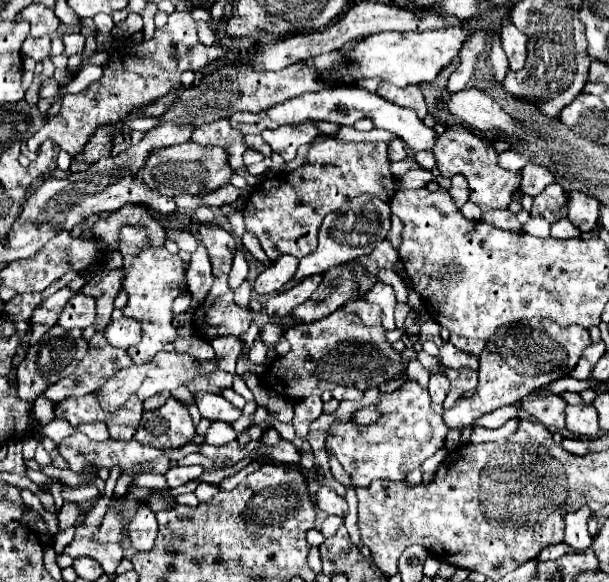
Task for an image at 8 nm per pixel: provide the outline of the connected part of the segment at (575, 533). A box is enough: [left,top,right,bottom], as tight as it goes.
[564,506,592,550]

